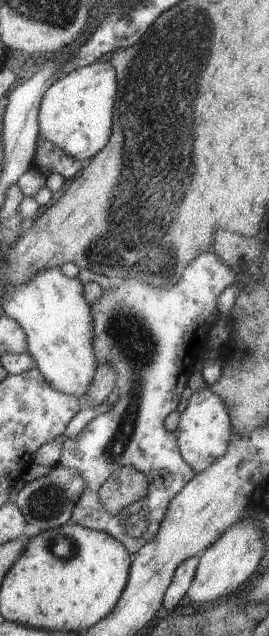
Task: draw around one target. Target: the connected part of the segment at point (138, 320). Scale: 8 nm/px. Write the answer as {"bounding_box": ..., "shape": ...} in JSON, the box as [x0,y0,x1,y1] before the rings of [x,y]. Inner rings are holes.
{"bounding_box":[59,251,244,554],"shape":[[[213,251],[199,254],[181,274],[177,284],[169,288],[141,284],[137,280],[121,279],[113,281],[113,288],[103,290],[99,300],[91,304],[93,318],[93,342],[97,368],[101,364],[111,364],[115,368],[115,386],[119,389],[119,398],[113,408],[106,414],[93,418],[86,428],[73,439],[63,440],[59,464],[72,469],[85,480],[85,492],[79,496],[71,521],[74,524],[109,534],[121,542],[130,554],[137,552],[147,545],[157,534],[173,498],[185,488],[185,484],[195,476],[189,464],[181,458],[177,436],[165,428],[165,418],[174,412],[182,399],[182,392],[188,386],[188,380],[194,371],[195,362],[200,354],[207,349],[210,330],[216,326],[221,317],[218,311],[218,297],[226,289],[239,283],[244,276],[243,270],[233,269],[221,262]],[[131,466],[147,476],[149,494],[123,508],[119,514],[109,514],[105,506],[99,502],[101,484],[121,468]],[[133,514],[146,517],[148,526],[140,537],[131,537],[125,530],[126,520]]]}

